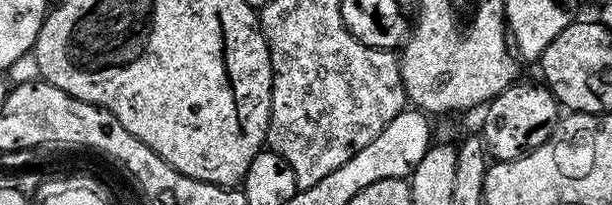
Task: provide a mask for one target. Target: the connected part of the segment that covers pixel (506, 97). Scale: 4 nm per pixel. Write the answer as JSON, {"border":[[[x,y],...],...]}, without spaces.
{"border":[[[515,83],[500,91],[500,95],[485,106],[480,136],[487,154],[494,161],[511,161],[531,153],[540,143],[554,134],[560,120],[560,106],[545,84],[521,85]]]}

